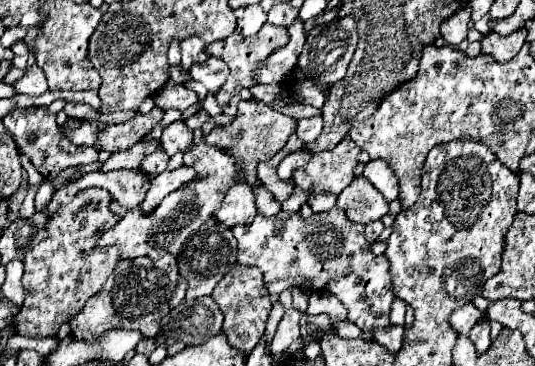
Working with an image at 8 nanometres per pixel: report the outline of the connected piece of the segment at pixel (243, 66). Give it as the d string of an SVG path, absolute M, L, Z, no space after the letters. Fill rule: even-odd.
M265 23L265 25L261 27L261 31L259 31L255 37L251 37L251 39L245 39L245 37L241 37L239 33L233 33L233 35L229 35L227 39L221 39L221 41L215 41L215 43L207 45L207 53L215 55L215 57L221 57L221 59L229 65L229 69L231 69L231 73L229 73L225 85L223 85L223 87L217 91L217 95L215 95L219 107L223 109L225 115L235 115L237 103L241 101L239 91L241 91L243 87L251 87L251 85L255 83L255 79L251 77L251 71L253 71L255 67L261 67L261 61L263 61L269 53L273 53L275 49L287 45L287 41L289 41L289 33L287 33L285 27L275 27L275 25L271 25L271 23Z

